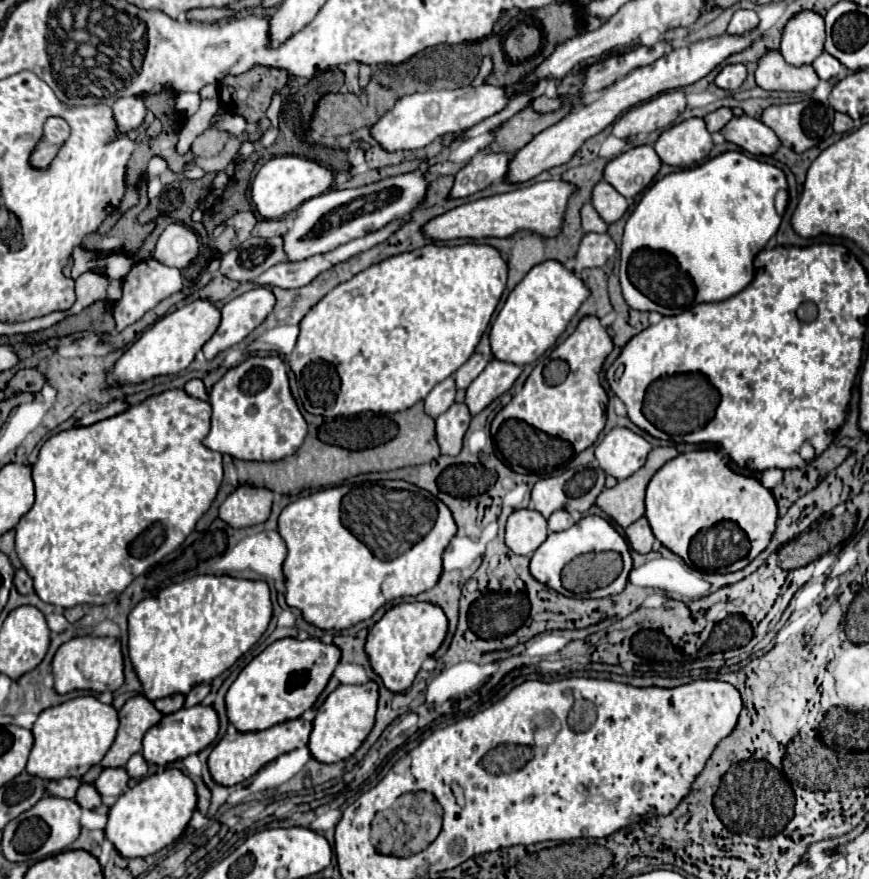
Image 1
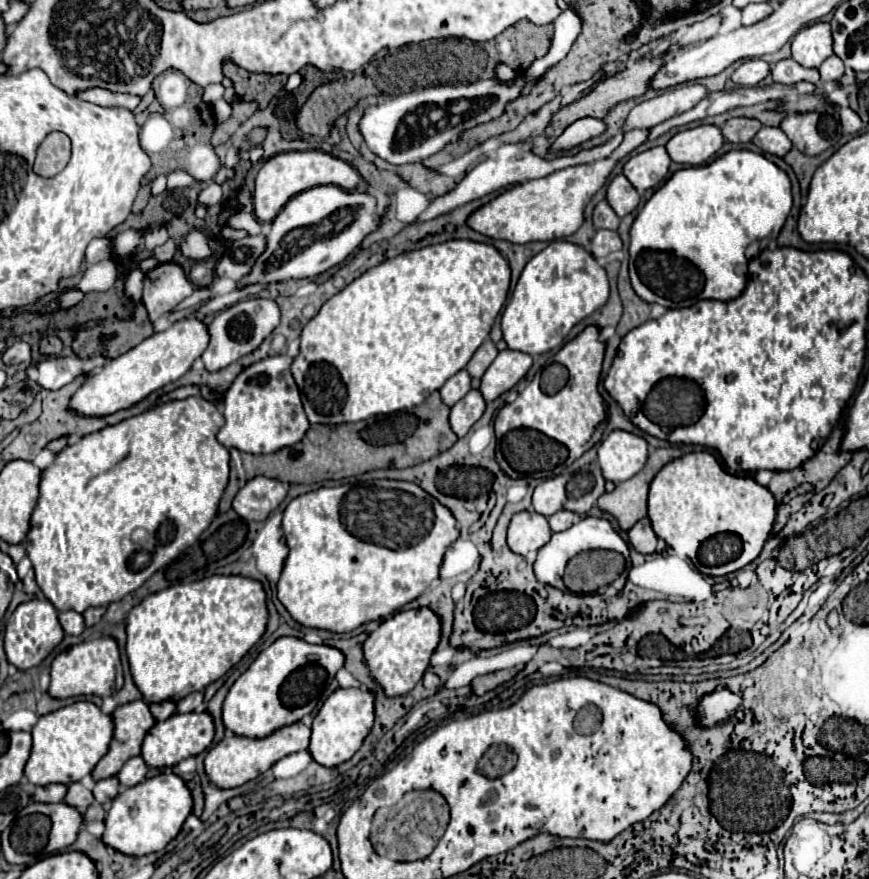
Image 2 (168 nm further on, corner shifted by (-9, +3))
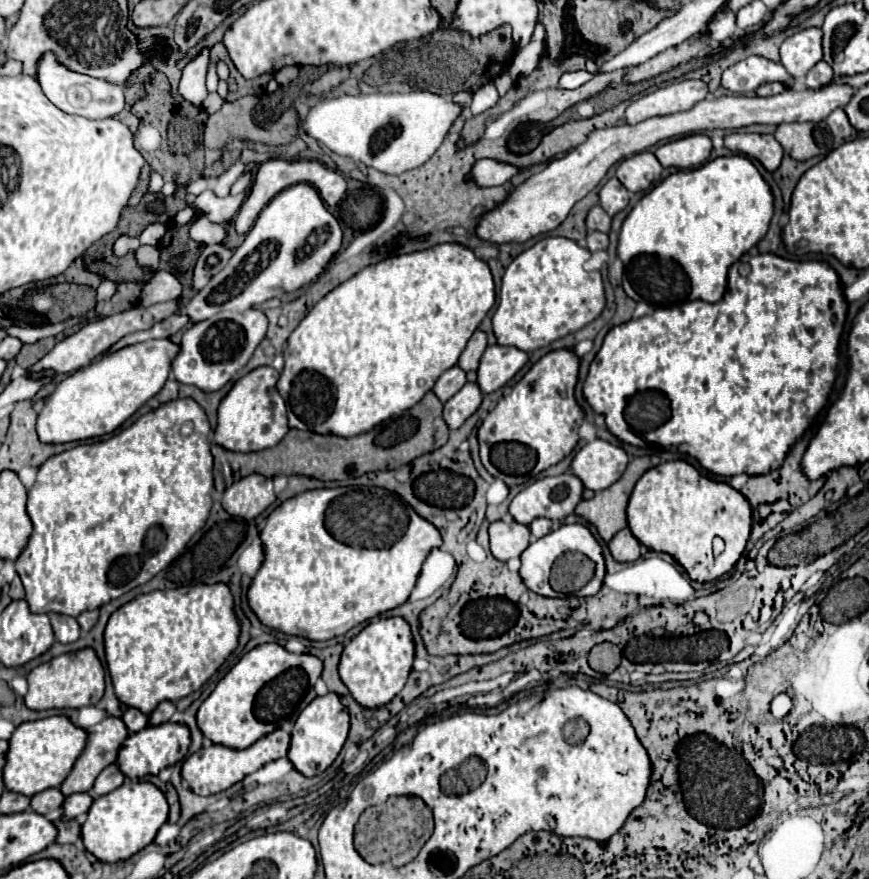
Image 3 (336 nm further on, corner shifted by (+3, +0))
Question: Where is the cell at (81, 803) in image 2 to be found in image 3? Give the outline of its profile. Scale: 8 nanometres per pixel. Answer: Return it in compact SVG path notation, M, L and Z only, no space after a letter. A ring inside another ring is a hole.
M46 789L38 795L32 797L32 811L38 811L40 815L50 815L50 813L60 813L64 805L64 795L60 789Z

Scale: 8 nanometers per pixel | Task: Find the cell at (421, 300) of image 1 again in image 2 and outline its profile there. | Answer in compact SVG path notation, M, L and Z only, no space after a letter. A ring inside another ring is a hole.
M448 240L448 242L442 242L442 244L432 244L432 246L408 252L408 254L400 254L400 256L386 260L386 262L370 268L368 272L364 272L360 278L350 282L344 290L334 294L320 308L320 312L302 328L300 354L292 362L292 376L294 376L294 380L300 388L302 404L304 404L304 410L306 410L310 424L360 422L360 420L366 420L366 418L372 418L372 416L392 414L392 412L398 412L398 410L414 408L420 402L424 402L432 392L440 390L442 384L448 378L452 378L458 370L466 368L472 354L478 350L478 346L490 334L490 328L492 328L498 312L502 310L502 306L506 302L508 288L510 288L510 266L508 266L508 262L498 254L498 250L494 246L482 244L482 242L472 242L472 240Z

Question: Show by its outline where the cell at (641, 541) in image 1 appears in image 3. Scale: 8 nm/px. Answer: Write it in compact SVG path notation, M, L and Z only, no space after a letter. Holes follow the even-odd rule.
M628 527L620 529L608 543L610 553L616 561L636 561L640 557L640 541L632 535Z

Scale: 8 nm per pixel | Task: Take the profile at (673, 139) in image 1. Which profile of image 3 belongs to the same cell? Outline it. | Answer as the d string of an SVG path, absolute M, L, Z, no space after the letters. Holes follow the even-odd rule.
M694 133L660 145L654 155L662 163L662 167L692 169L706 161L710 157L710 151L712 151L710 137L706 137L704 133Z

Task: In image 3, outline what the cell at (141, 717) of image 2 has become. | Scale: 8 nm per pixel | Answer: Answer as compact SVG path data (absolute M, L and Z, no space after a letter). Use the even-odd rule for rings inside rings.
M108 715L100 723L92 725L88 729L88 743L82 755L78 757L72 773L62 783L60 791L64 795L90 791L100 771L116 761L118 751L126 737L128 729L120 717Z

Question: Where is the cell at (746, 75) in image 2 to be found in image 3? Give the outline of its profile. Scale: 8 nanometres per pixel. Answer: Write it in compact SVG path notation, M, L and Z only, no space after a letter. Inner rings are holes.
M756 55L734 63L722 73L722 87L732 93L750 93L756 91L762 83L770 81L782 81L788 87L792 87L794 83L794 79L786 73L786 69L780 63Z

